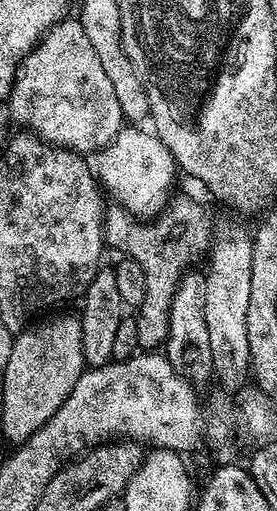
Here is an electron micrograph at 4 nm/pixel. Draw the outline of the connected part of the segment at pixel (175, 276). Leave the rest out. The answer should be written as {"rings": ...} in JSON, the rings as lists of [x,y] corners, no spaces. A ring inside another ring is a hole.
{"rings":[[[176,194],[152,220],[141,221],[119,205],[105,210],[103,236],[105,242],[130,257],[143,270],[144,291],[136,313],[140,347],[159,348],[168,337],[169,309],[173,294],[189,267],[202,252],[205,254],[213,242],[216,231],[211,211],[188,195]]]}

